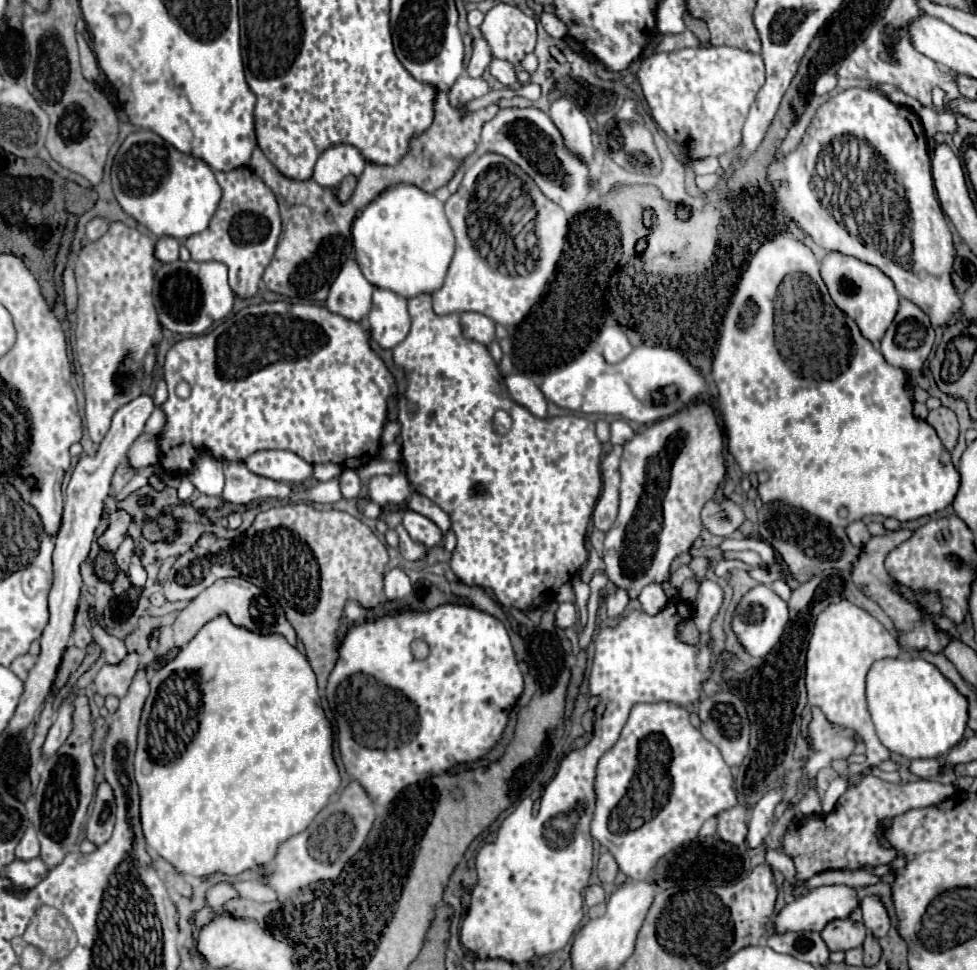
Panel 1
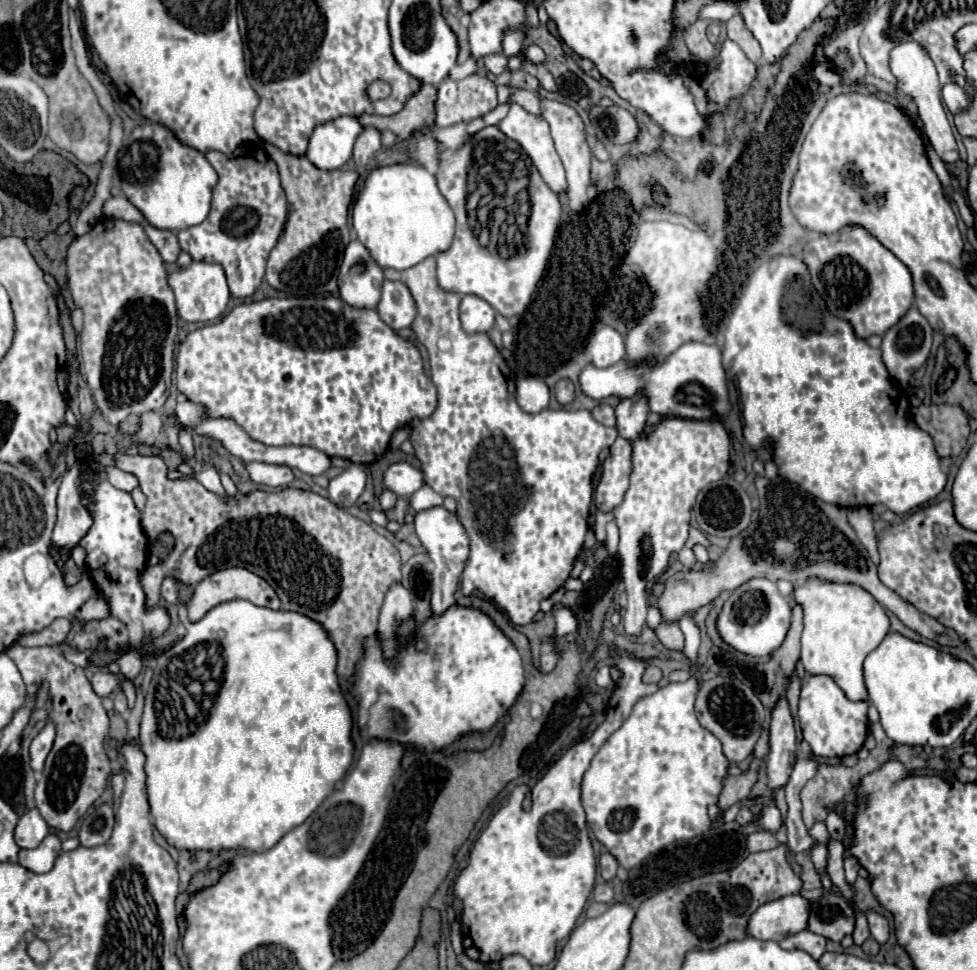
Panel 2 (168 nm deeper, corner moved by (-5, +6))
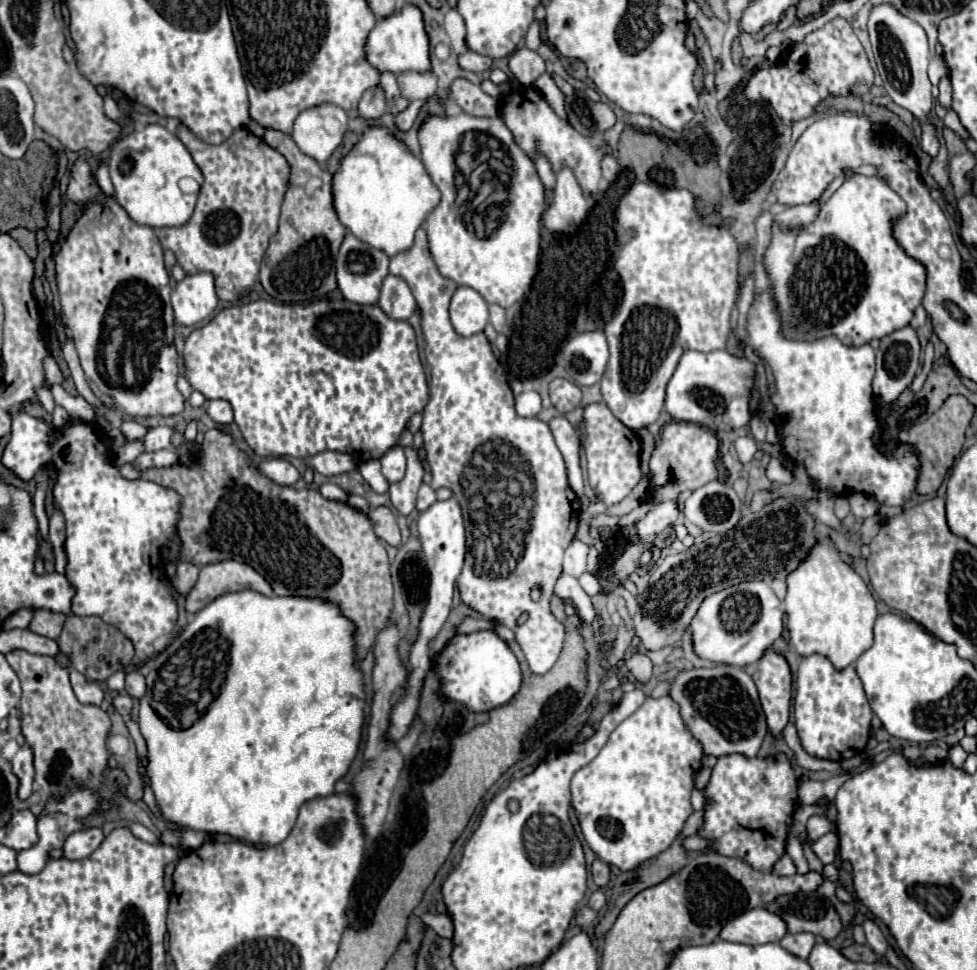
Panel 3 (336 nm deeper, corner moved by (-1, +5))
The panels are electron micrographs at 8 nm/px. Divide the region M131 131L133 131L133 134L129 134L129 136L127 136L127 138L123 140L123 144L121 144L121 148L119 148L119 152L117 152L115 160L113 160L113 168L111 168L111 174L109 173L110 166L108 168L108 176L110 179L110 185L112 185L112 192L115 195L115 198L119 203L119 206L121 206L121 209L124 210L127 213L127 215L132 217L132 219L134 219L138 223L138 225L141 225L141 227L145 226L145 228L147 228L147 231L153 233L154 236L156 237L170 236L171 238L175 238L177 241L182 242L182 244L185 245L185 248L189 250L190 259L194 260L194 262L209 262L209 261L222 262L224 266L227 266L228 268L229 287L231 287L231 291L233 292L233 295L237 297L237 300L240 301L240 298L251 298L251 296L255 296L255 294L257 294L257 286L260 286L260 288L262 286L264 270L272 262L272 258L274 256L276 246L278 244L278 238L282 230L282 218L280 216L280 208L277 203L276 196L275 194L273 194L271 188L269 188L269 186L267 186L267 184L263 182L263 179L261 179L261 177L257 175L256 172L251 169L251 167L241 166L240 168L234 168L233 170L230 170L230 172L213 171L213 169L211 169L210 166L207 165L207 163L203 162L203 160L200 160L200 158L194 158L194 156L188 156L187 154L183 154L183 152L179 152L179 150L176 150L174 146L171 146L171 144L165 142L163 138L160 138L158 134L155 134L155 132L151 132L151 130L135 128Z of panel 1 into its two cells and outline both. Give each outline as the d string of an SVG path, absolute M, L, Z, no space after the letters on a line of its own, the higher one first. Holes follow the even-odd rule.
M135 128L133 130L133 134L129 134L125 140L123 140L123 144L121 144L121 148L119 148L119 152L117 152L117 156L115 156L115 160L113 160L113 168L111 168L111 174L109 173L110 166L108 168L108 176L110 179L110 185L112 185L112 192L115 195L119 206L124 210L127 215L132 217L138 225L141 227L145 226L147 231L153 233L156 237L161 236L170 236L171 238L175 238L177 241L183 242L186 238L193 234L199 234L199 232L203 232L203 230L209 227L209 221L215 211L217 211L217 205L221 201L222 190L220 190L219 183L215 179L215 173L207 163L200 160L200 158L194 158L194 156L188 156L187 154L183 154L183 152L179 152L176 150L174 146L171 146L168 142L165 142L163 138L160 138L158 134L155 132L151 132L151 130L144 130Z
M241 166L230 172L214 173L222 190L217 211L207 229L189 236L182 244L194 262L216 261L227 266L229 287L240 301L240 298L255 296L257 286L262 286L264 270L272 262L282 230L280 208L271 188L251 167Z

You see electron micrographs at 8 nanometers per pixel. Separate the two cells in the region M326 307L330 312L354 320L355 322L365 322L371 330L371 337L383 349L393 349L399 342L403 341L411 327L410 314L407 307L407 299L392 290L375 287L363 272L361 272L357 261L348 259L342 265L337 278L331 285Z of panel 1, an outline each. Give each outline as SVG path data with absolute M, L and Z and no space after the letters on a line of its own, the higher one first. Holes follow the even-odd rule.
M351 258L342 265L333 281L325 305L330 312L355 322L365 322L372 308L375 289L361 272L357 261Z
M376 287L366 324L378 346L393 349L406 338L411 327L407 299L392 290Z

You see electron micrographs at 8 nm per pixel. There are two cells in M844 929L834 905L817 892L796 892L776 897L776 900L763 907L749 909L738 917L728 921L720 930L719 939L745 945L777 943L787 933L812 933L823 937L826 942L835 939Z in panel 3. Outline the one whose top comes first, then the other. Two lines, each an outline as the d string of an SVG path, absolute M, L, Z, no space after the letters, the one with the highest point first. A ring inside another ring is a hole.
M817 892L780 895L763 909L783 919L787 933L812 933L829 942L844 929L834 905Z
M758 907L728 921L720 930L719 939L756 946L780 942L786 932L783 919L763 907Z

